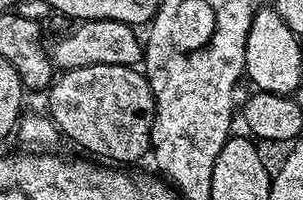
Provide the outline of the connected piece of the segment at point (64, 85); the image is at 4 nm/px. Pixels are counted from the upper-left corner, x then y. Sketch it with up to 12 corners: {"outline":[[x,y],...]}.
{"outline":[[119,65],[67,69],[48,116],[95,158],[150,153],[154,92]]}

